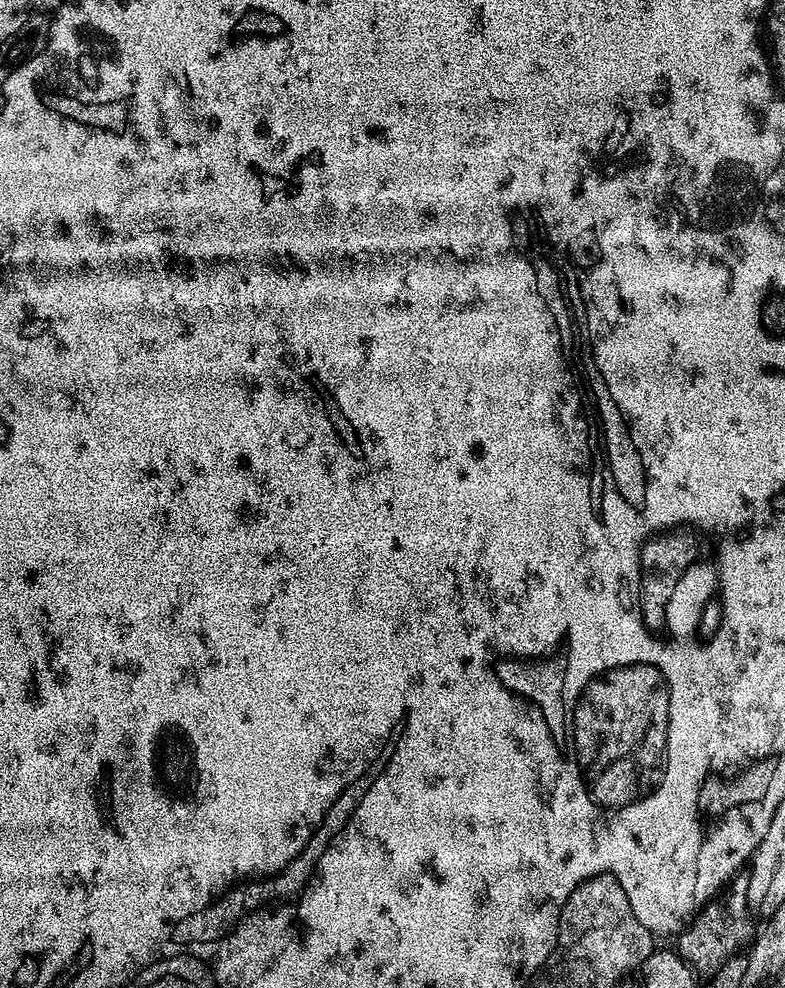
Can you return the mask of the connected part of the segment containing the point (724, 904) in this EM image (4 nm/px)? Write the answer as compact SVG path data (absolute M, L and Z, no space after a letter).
M737 874L728 881L720 895L710 900L708 905L688 923L687 928L679 933L678 951L693 968L715 970L726 959L724 944L751 945L754 939L752 920L754 921L754 916L748 906L748 877L744 874Z

